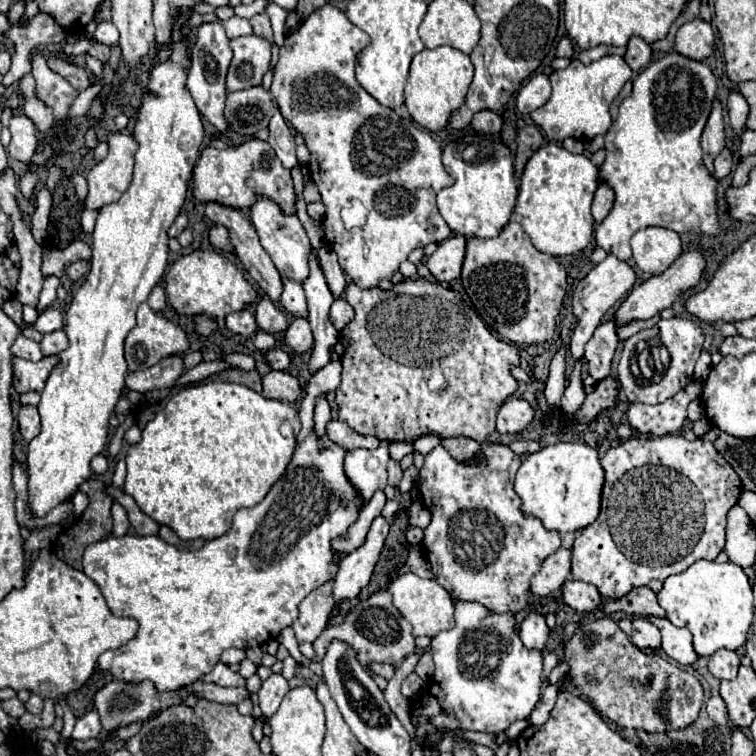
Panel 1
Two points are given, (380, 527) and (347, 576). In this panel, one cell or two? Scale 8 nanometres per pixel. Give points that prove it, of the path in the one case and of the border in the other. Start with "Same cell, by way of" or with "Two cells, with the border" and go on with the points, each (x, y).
Same cell, by way of (356, 569), (347, 573)

